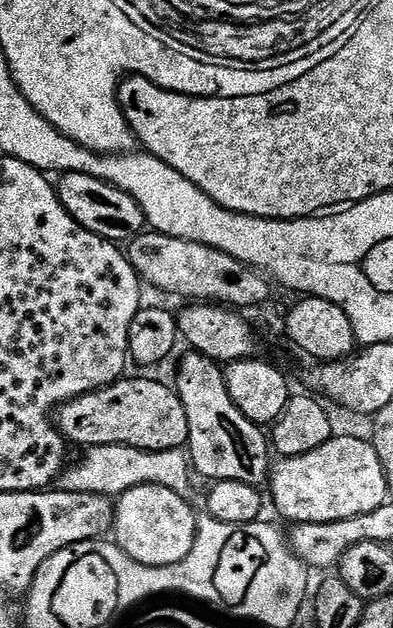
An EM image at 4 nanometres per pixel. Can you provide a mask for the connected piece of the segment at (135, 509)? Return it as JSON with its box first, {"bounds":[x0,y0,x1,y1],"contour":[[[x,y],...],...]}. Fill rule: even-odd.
{"bounds":[111,485,197,566],"contour":[[[146,485],[132,487],[115,499],[111,533],[117,546],[138,564],[164,566],[176,564],[189,555],[196,534],[197,511],[192,511],[191,501],[168,487]]]}

